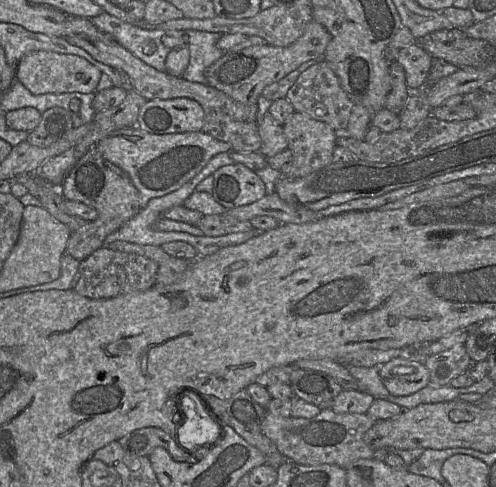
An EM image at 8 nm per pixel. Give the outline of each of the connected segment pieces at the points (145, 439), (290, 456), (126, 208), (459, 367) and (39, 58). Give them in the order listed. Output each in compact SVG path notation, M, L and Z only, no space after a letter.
M144 427L134 430L121 437L117 442L124 451L136 456L149 456L151 452L162 447L168 451L171 457L179 462L196 463L203 452L190 455L183 452L176 444L175 439L163 430L156 427Z
M328 408L312 418L282 417L266 411L260 426L287 461L300 465L331 464L346 469L359 459L374 458L374 451L365 444L363 436L375 423L367 413L339 414Z
M96 146L79 157L58 189L65 200L84 203L98 212L97 219L87 221L84 226L71 232L67 241L65 253L78 261L102 247L109 234L119 229L140 211L139 192L130 178L119 167L106 161Z
M456 344L448 350L426 357L423 363L430 372L430 384L446 386L452 379L468 371L472 360L464 344Z
M34 51L19 61L15 79L20 81L34 95L72 92L89 94L96 93L101 75L102 72L97 67L77 55Z

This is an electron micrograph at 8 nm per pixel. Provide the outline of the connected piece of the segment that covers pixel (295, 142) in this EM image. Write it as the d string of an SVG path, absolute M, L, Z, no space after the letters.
M293 112L282 128L293 155L292 168L282 177L301 178L333 163L338 132L330 125L306 114Z

